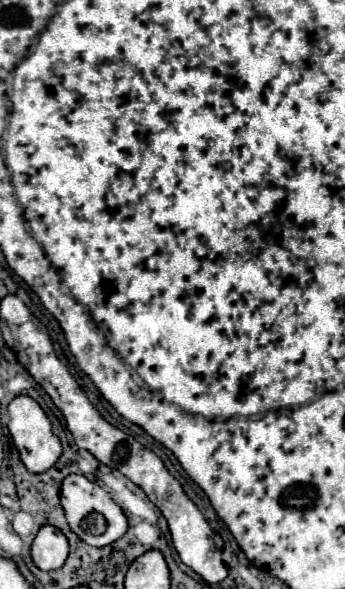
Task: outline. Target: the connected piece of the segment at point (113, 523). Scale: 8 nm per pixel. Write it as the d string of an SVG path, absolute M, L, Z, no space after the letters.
M70 474L62 482L62 492L60 492L60 502L66 512L68 526L74 534L80 536L90 546L108 546L122 538L128 530L128 520L122 512L122 508L110 498L110 494L100 488L96 482L88 480L86 476L80 474Z

